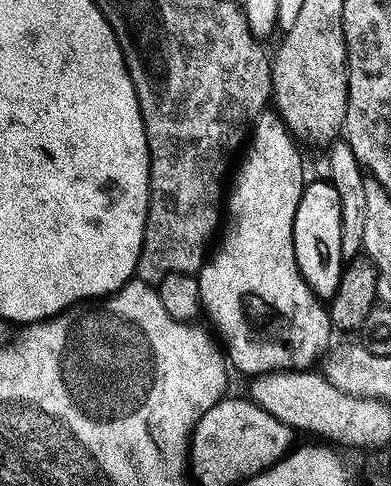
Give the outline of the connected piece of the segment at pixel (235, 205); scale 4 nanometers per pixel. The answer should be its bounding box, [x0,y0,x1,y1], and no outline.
[196,112,334,376]

